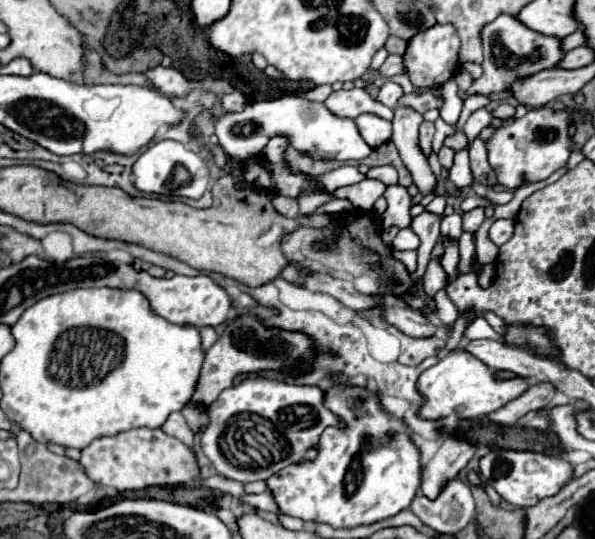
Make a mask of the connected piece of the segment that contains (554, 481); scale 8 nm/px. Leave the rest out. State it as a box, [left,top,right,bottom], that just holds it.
[481,449,573,507]

